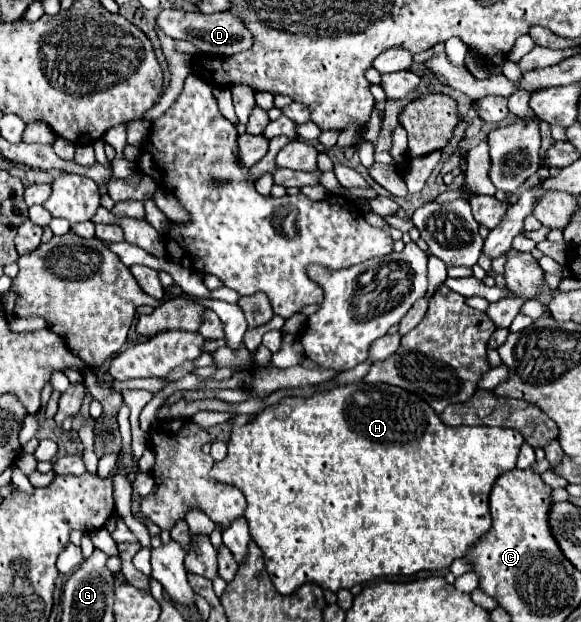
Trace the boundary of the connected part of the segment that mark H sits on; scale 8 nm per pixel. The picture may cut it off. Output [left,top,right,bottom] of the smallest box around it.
[210,384,524,594]

